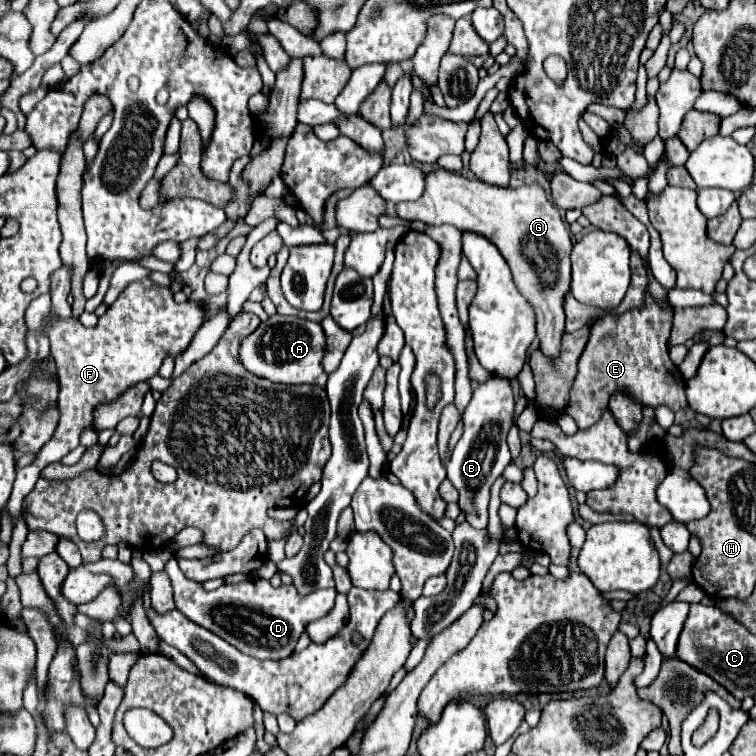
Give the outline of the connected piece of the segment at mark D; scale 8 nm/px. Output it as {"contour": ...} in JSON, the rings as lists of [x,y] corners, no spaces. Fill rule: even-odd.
{"contour":[[[170,559],[164,571],[172,581],[178,611],[228,641],[238,651],[258,659],[284,659],[292,655],[306,625],[328,615],[334,607],[334,599],[338,593],[332,587],[300,597],[292,585],[280,585],[278,589],[274,589],[270,581],[264,579],[248,579],[238,585],[222,585],[216,591],[206,593],[200,583],[184,577],[176,559]]]}

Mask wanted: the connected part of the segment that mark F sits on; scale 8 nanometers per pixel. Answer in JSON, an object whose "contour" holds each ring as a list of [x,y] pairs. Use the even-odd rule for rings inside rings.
{"contour":[[[150,279],[130,283],[92,329],[72,317],[58,319],[52,313],[50,295],[42,295],[36,303],[30,303],[26,311],[26,325],[30,331],[42,331],[50,339],[50,353],[58,365],[56,381],[60,387],[60,425],[56,435],[36,455],[34,463],[16,471],[14,489],[6,505],[14,523],[20,515],[24,497],[36,485],[38,473],[80,445],[80,431],[84,427],[92,427],[92,409],[100,403],[116,399],[130,385],[154,377],[168,353],[176,357],[188,347],[192,335],[202,325],[202,319],[204,309],[198,303],[176,303],[168,287],[160,287]]]}

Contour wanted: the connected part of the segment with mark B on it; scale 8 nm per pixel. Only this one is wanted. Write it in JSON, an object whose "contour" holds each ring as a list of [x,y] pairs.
{"contour":[[[492,377],[490,381],[478,385],[474,389],[472,401],[464,411],[464,433],[454,447],[450,461],[446,463],[448,479],[460,491],[460,511],[466,513],[466,521],[476,529],[486,529],[490,487],[512,459],[506,443],[506,433],[514,423],[512,419],[514,395],[510,389],[510,381],[504,377]]]}

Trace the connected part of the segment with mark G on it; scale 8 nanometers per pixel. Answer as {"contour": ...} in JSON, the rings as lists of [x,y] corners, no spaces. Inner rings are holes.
{"contour":[[[434,169],[424,175],[424,195],[410,203],[396,203],[396,215],[402,221],[454,225],[460,231],[476,231],[494,243],[506,259],[518,291],[534,307],[540,349],[548,357],[560,351],[560,337],[564,333],[562,299],[570,291],[572,239],[558,207],[538,183],[516,189],[494,187],[478,179],[466,179],[454,171]]]}

